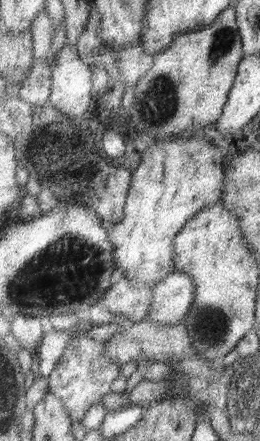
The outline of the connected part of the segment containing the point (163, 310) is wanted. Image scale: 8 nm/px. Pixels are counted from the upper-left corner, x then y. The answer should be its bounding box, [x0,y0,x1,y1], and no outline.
[147,271,195,325]

